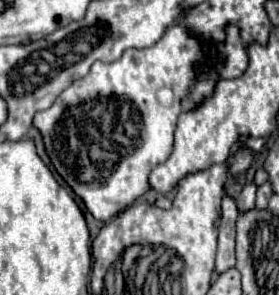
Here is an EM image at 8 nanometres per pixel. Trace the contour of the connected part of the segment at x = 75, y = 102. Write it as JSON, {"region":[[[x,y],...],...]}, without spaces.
{"region":[[[174,24],[164,32],[164,36],[156,44],[148,48],[130,48],[110,64],[94,62],[90,72],[84,78],[74,80],[54,100],[50,108],[36,112],[34,126],[42,136],[52,166],[74,190],[74,194],[82,198],[84,206],[96,220],[108,222],[108,218],[120,214],[130,202],[134,202],[138,196],[150,190],[148,174],[156,164],[164,162],[172,154],[174,130],[178,114],[182,112],[182,100],[188,98],[188,92],[196,86],[202,66],[212,66],[214,62],[214,68],[218,70],[220,78],[238,78],[244,74],[248,66],[248,52],[240,38],[240,30],[236,24],[228,24],[224,32],[224,42],[208,44],[206,40],[192,34],[186,26]]]}

